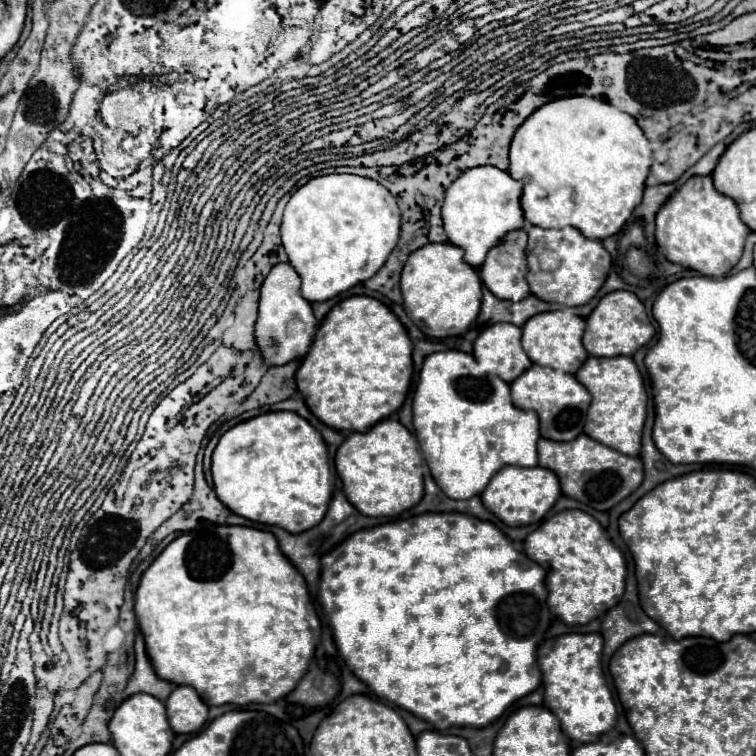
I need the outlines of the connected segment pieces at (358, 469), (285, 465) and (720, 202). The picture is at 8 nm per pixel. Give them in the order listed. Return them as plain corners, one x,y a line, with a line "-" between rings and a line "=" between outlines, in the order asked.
383,419
365,433
351,433
335,453
335,469
349,503
367,517
393,517
423,497
423,459
419,443
397,419
=
269,411
231,427
213,451
211,471
215,493
225,507
291,533
307,531
323,519
333,489
323,437
293,411
=
693,175
657,211
655,239
661,253
685,269
695,269
707,277
727,275
741,259
749,227
741,221
735,201
713,187
709,175

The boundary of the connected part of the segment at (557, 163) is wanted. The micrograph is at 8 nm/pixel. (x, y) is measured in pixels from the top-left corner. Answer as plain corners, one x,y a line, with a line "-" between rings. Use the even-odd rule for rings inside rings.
573,95
545,103
519,125
509,147
509,161
509,175
513,179
529,179
521,195
521,209
527,223
541,229
563,229
569,225
579,229
587,239
603,241
615,235
641,203
653,153
649,139
629,113
601,97

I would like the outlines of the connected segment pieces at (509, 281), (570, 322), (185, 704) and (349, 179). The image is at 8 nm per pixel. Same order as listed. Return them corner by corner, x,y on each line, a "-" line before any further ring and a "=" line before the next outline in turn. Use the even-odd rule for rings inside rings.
521,227
505,233
499,245
495,245
485,263
479,267
479,275
485,287
499,299
519,301
525,299
531,289
527,283
527,231
529,227
=
569,309
545,311
539,315
533,315
523,325
523,341
525,341
523,349
527,351
529,359
537,365
551,367
563,373
575,373
587,359
587,351
581,343
583,331
585,331
585,319
579,315
573,315
=
179,685
165,701
169,725
175,733
197,733
207,721
207,705
197,691
187,685
=
323,175
299,187
283,213
281,239
289,255
289,263
299,273
303,285
301,295
307,301
327,301
357,283
371,279
387,261
399,239
401,211
395,197
377,181
359,175

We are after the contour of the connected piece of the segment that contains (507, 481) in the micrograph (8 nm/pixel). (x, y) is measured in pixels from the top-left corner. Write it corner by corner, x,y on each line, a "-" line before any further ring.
505,465
501,471
493,475
489,485
481,493
481,499
483,505
489,511
493,511
505,525
521,527
529,523
539,523
547,515
547,511
555,505
559,495
561,495
561,487
553,471
547,471
545,467

